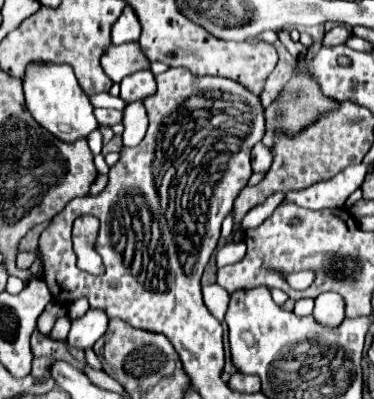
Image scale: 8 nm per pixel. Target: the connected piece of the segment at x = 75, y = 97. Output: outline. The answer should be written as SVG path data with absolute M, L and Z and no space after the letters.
M32 65L24 79L24 97L34 121L64 143L76 143L98 129L90 97L80 87L70 65Z

